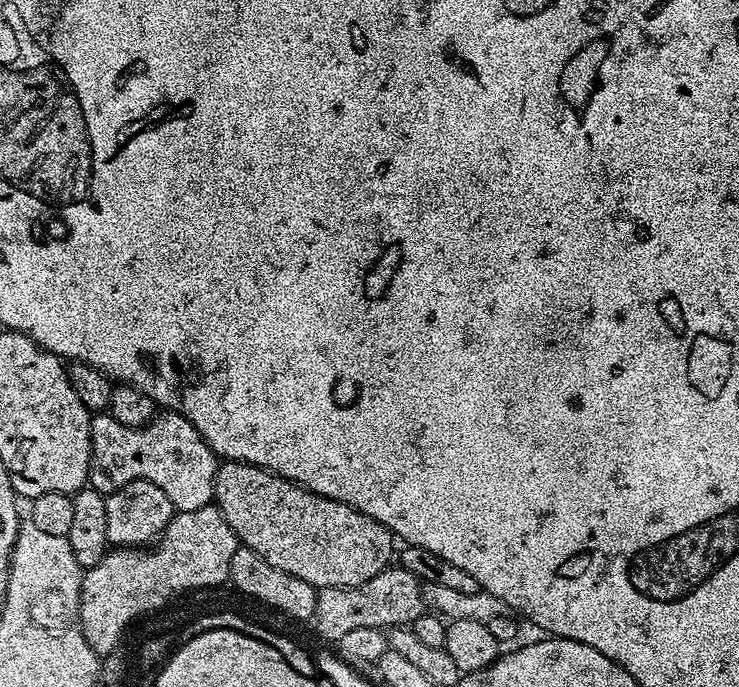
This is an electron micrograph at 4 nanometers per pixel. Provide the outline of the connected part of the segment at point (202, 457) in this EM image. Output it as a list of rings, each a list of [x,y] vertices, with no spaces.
[[[161,411],[142,428],[122,426],[118,418],[93,415],[90,426],[90,470],[88,484],[105,494],[126,486],[126,482],[149,480],[170,498],[176,512],[193,512],[213,503],[218,457],[182,414]]]

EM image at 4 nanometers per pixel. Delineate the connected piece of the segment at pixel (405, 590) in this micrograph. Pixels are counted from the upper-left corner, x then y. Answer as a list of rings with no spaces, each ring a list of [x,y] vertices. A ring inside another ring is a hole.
[[[389,566],[374,574],[370,582],[349,588],[322,588],[316,593],[314,625],[322,639],[335,642],[350,630],[370,626],[387,630],[397,626],[411,626],[426,611],[422,581],[410,570]]]

